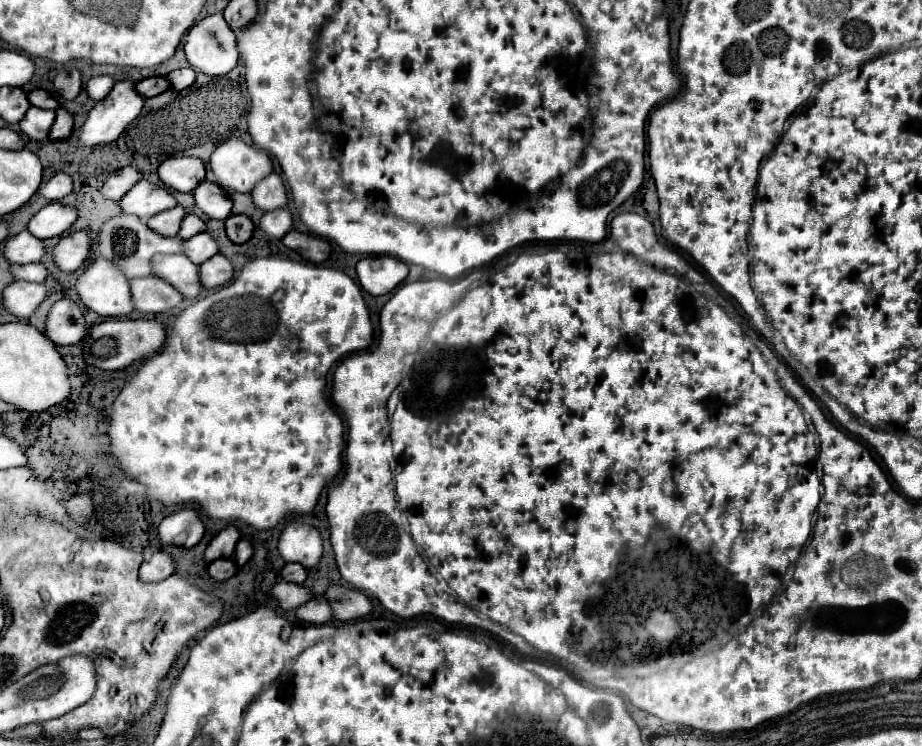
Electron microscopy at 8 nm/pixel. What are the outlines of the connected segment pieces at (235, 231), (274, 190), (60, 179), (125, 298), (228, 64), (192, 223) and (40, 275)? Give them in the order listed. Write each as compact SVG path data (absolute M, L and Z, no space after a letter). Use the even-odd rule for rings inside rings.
M230 215L226 219L226 235L232 243L246 243L252 237L254 223L246 215Z
M270 173L260 183L256 183L256 187L250 191L250 195L252 195L254 205L262 211L274 211L274 209L286 207L286 203L288 203L286 189L284 189L282 177L278 173Z
M56 173L50 181L46 181L46 183L38 189L38 193L40 193L42 197L46 197L48 201L58 201L58 199L66 197L68 193L72 193L72 179L70 179L70 175L66 175L66 173Z
M96 259L86 267L76 279L76 293L88 309L104 317L122 317L134 309L128 279L108 259Z
M214 13L196 23L184 43L188 63L206 75L226 75L236 67L238 47L234 31L224 23L222 13Z
M186 215L178 235L180 235L180 239L188 239L188 237L200 233L200 231L206 231L206 223L198 215Z
M26 263L26 265L10 265L10 273L14 279L32 281L32 283L44 283L46 279L46 267L42 263Z

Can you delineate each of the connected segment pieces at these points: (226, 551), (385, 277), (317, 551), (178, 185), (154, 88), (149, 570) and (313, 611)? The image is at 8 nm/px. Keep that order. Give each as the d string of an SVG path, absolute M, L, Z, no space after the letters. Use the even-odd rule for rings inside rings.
M226 527L224 531L220 531L206 547L204 551L204 561L212 563L216 559L228 559L234 555L234 547L240 539L240 531L236 527Z
M390 255L366 257L358 261L356 273L362 289L378 297L394 291L408 277L408 265Z
M290 521L278 541L278 551L286 563L300 563L312 569L322 557L322 539L318 529L304 521Z
M168 157L158 165L160 181L174 191L194 191L204 181L204 163L196 157Z
M148 77L148 79L142 79L136 83L136 91L140 95L144 95L144 99L156 97L156 95L168 91L168 81L166 81L166 77Z
M158 551L140 565L138 575L140 575L140 581L144 581L144 583L158 583L158 581L164 581L166 577L170 577L172 573L174 573L174 561L170 559L168 553Z
M322 595L312 597L308 603L298 607L294 611L294 615L304 623L314 623L314 625L322 625L322 623L328 623L332 619L332 613L328 611L328 601Z

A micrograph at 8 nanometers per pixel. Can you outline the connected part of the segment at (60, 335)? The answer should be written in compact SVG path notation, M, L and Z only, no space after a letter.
M60 299L52 305L46 317L46 335L56 345L74 345L86 335L86 321L80 307L70 299Z

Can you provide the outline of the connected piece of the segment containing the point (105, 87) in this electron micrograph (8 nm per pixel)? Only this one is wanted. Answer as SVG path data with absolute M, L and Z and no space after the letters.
M100 75L100 77L92 77L88 83L86 83L86 93L90 99L94 101L102 101L110 89L114 85L114 79L108 77L108 75Z

